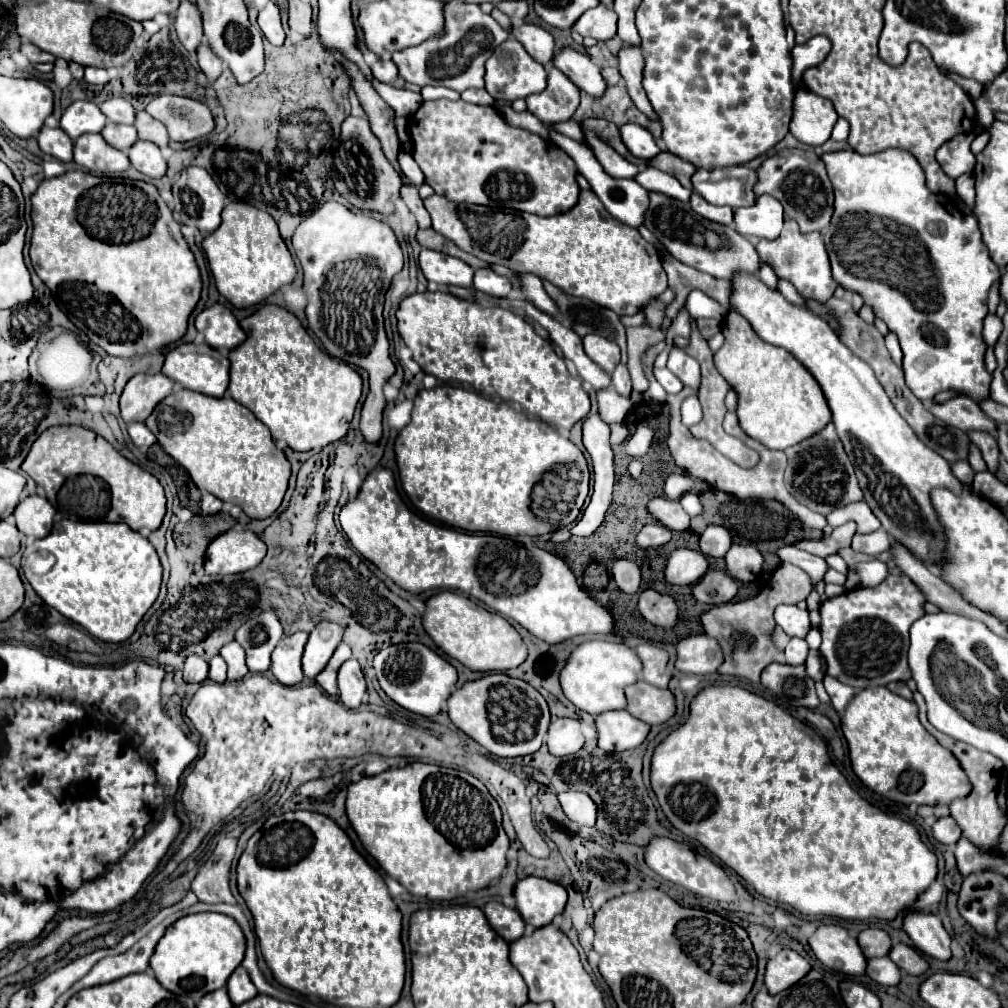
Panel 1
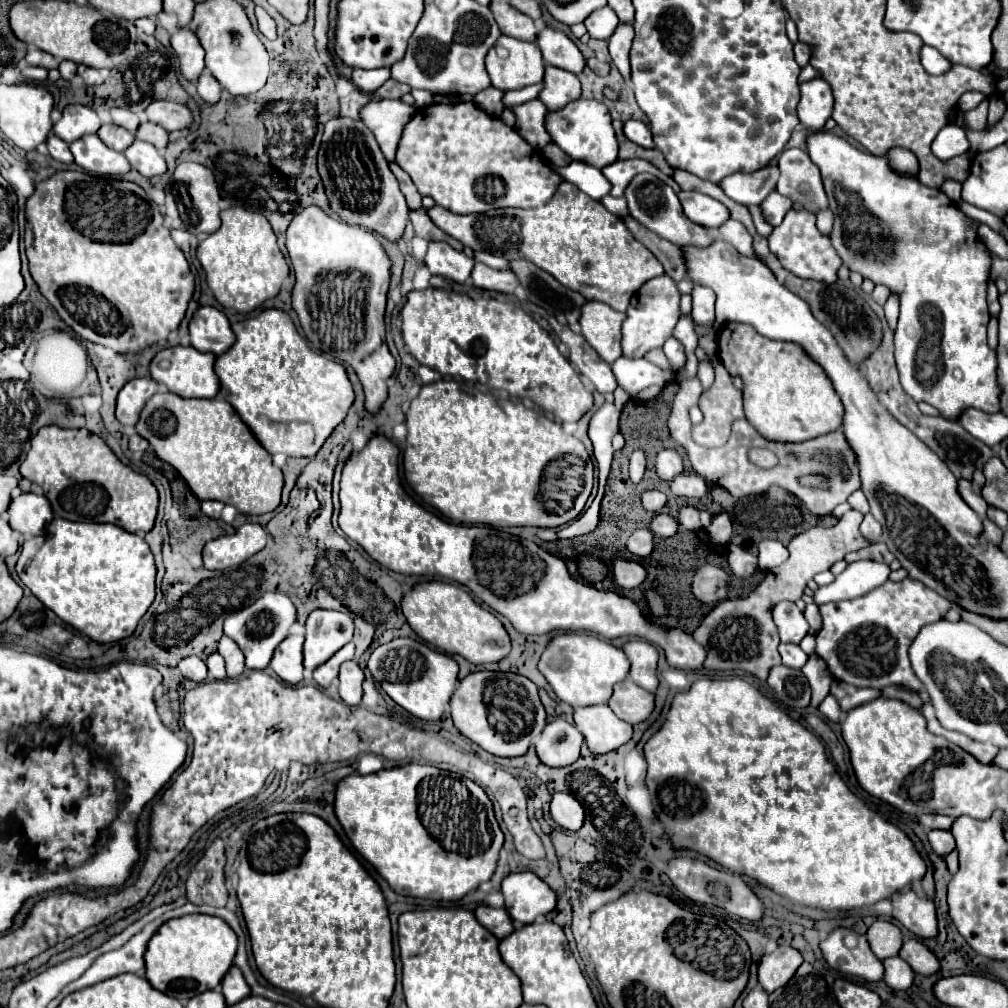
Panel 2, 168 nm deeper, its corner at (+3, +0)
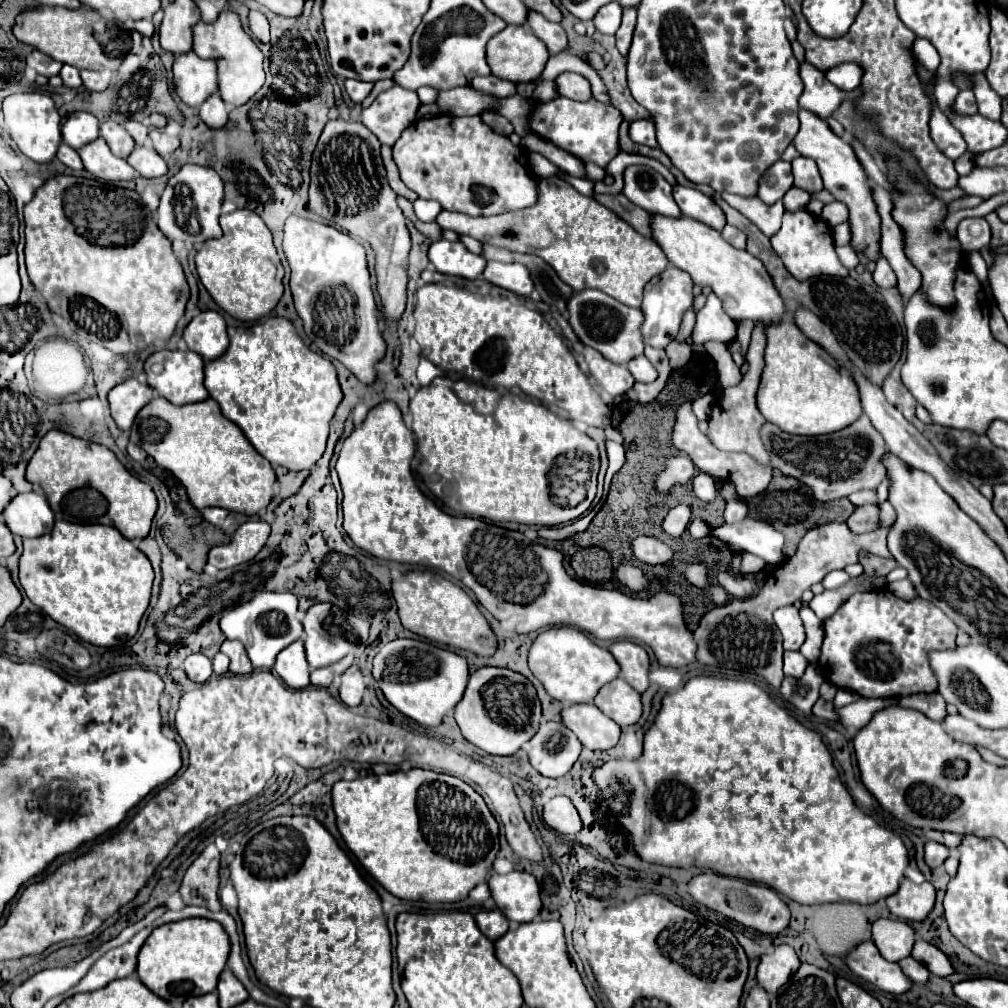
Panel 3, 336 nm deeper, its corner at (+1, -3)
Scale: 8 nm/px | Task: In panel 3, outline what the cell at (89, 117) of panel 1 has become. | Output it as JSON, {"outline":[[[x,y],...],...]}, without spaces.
{"outline":[[[76,111],[62,125],[62,141],[72,149],[80,149],[82,145],[94,141],[98,137],[100,121],[86,111]]]}

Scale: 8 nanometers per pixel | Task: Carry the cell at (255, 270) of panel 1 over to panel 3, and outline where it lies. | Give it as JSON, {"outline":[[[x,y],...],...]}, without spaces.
{"outline":[[[250,209],[222,215],[220,227],[224,235],[206,241],[196,253],[198,277],[226,313],[240,321],[256,321],[270,313],[284,293],[284,267],[272,243],[270,229],[262,223],[260,215]]]}

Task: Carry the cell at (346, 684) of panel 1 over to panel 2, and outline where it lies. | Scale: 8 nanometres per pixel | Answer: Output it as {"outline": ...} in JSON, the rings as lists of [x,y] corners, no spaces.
{"outline":[[[344,662],[340,666],[340,696],[348,706],[358,706],[362,700],[364,672],[356,662]]]}

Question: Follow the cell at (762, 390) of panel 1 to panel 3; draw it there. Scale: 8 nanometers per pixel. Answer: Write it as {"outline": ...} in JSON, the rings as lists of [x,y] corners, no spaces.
{"outline":[[[792,321],[764,329],[764,371],[756,395],[760,413],[790,435],[828,435],[854,423],[860,413],[856,383],[816,343],[806,339]]]}

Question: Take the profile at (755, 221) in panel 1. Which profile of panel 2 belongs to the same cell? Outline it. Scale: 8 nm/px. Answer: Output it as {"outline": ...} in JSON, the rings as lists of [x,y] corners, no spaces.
{"outline":[[[772,192],[762,204],[764,216],[772,226],[778,226],[790,208],[792,208],[792,200],[788,200],[786,196],[780,196],[778,192]]]}

